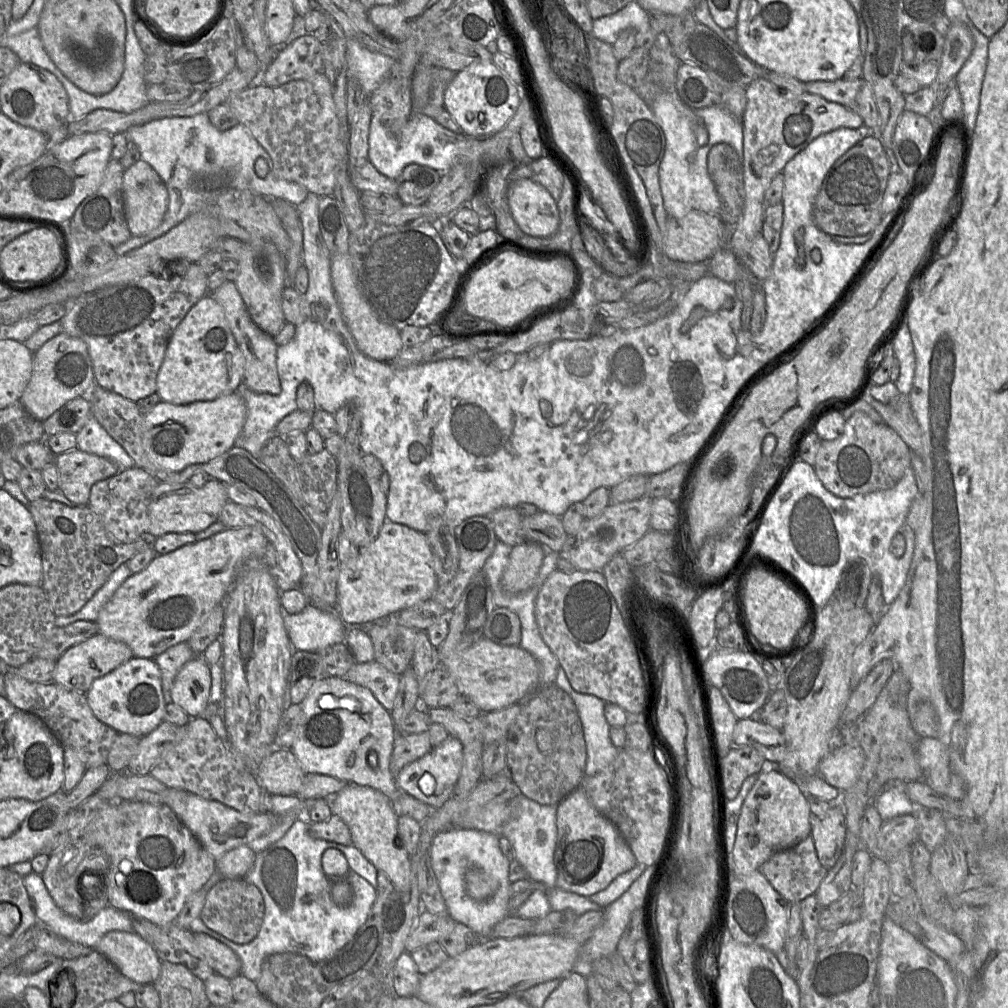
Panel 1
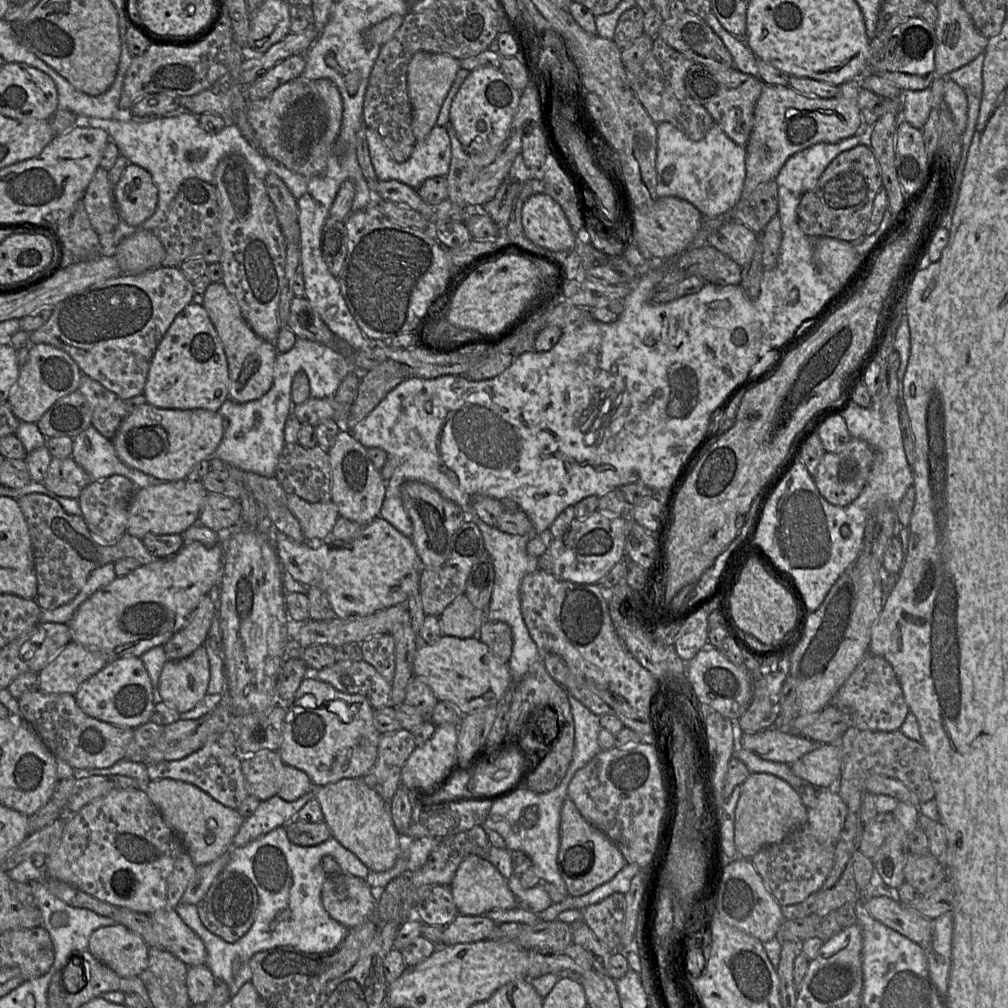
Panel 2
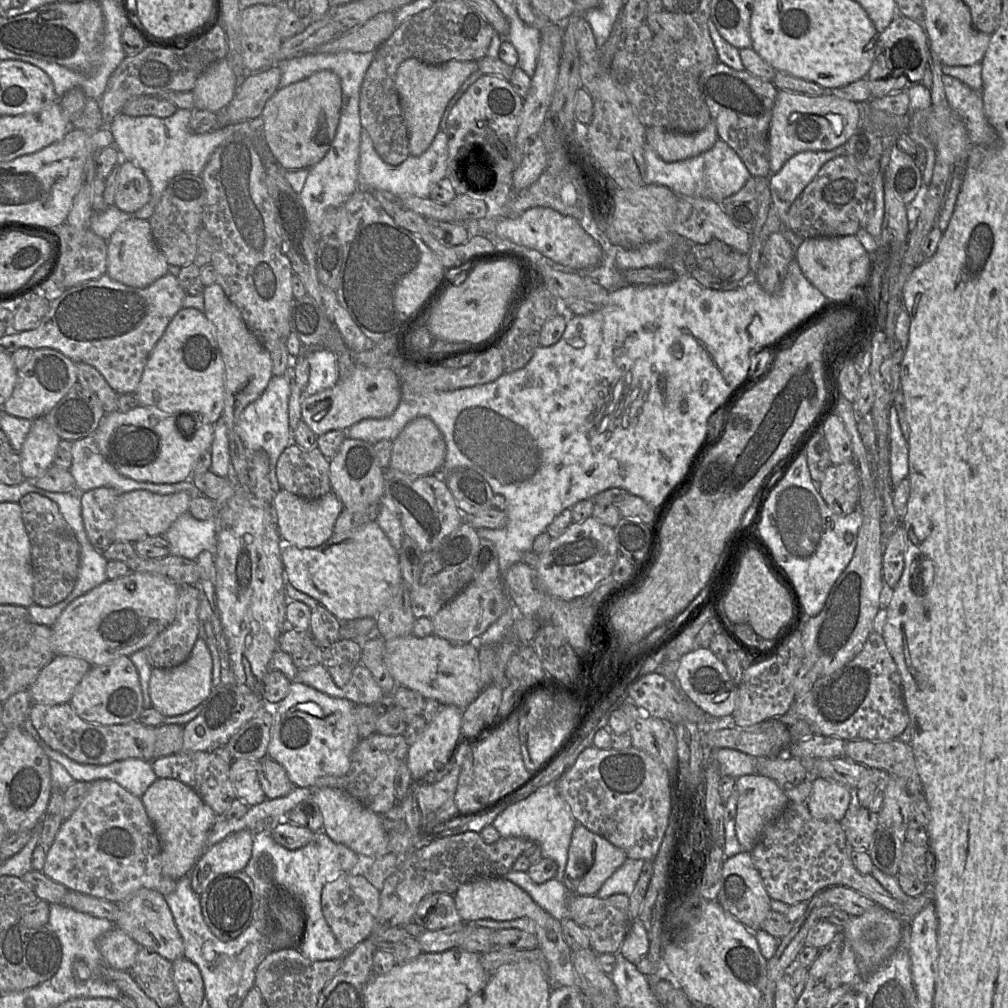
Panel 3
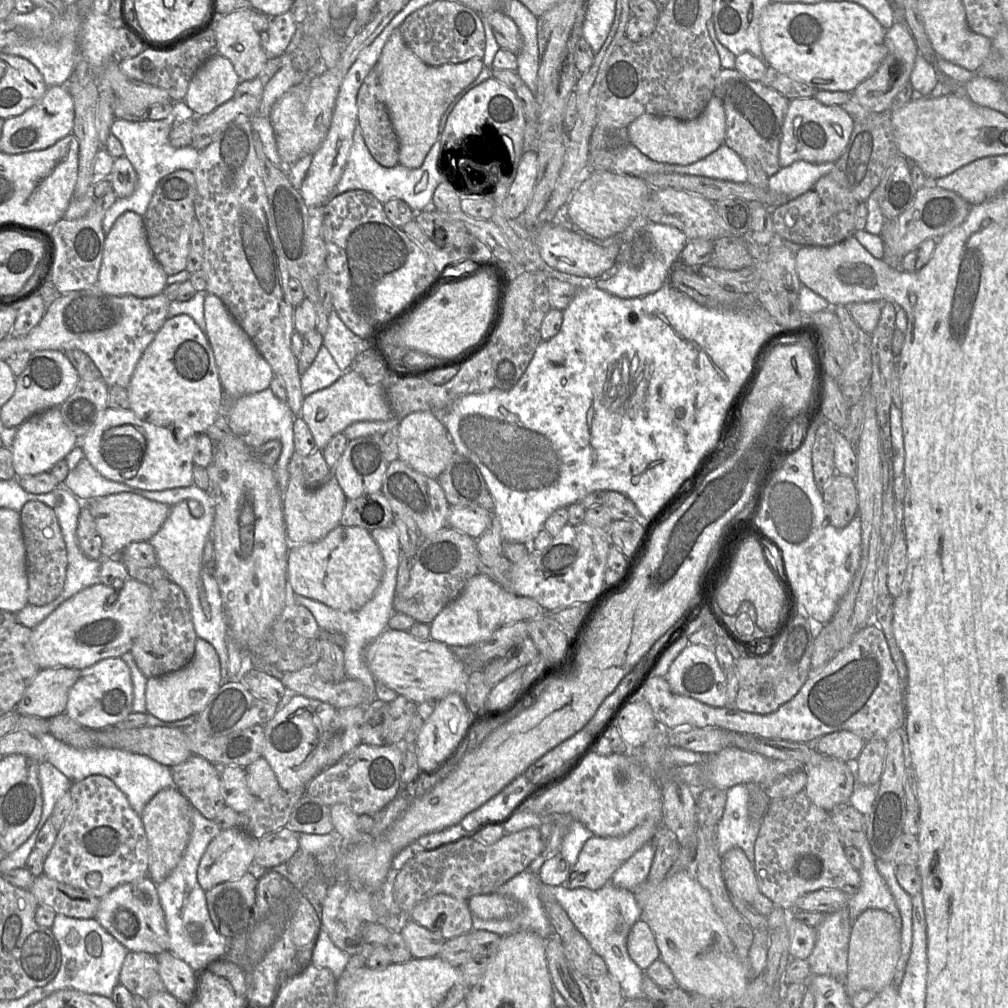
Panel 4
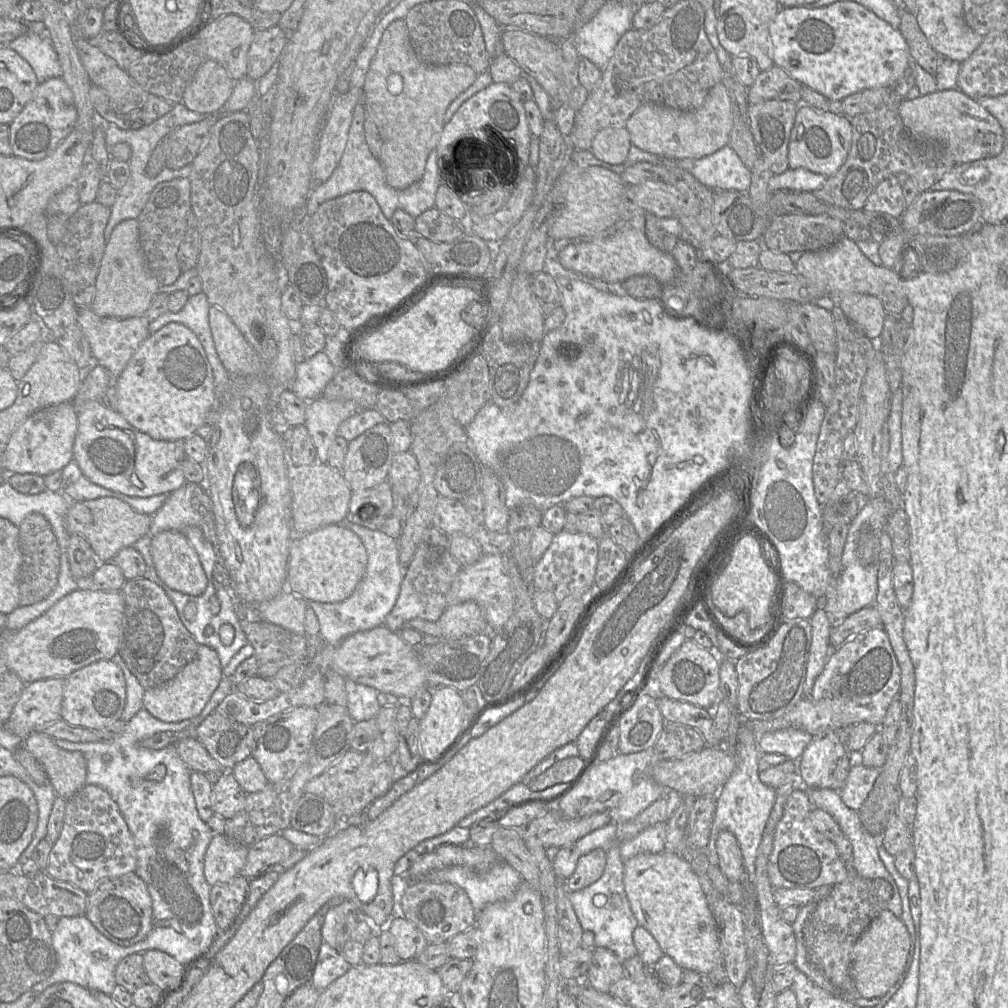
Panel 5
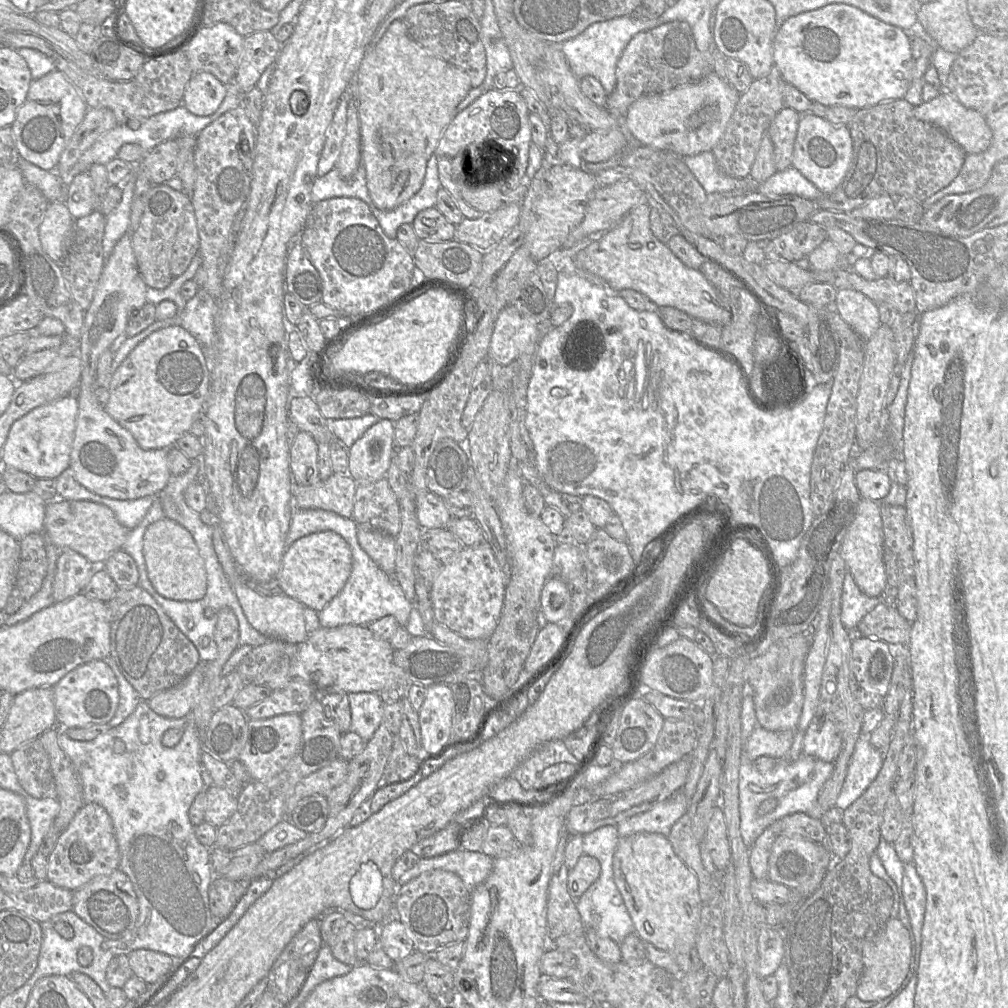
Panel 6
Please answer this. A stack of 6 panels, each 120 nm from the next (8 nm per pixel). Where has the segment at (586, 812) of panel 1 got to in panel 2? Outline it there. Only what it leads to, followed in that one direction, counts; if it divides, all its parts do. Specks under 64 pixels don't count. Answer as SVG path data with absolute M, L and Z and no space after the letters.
M566 798L561 809L557 865L568 894L580 897L612 880L627 865L627 861L618 847L603 832L588 823L575 804Z

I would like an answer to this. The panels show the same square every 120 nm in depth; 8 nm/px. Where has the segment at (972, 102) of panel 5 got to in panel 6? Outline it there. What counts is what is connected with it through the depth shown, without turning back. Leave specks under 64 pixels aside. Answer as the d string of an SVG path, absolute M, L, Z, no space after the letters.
M946 90L928 102L922 102L914 107L914 116L924 122L933 124L947 133L966 154L978 154L985 151L992 142L992 131L985 117L974 109L962 105Z

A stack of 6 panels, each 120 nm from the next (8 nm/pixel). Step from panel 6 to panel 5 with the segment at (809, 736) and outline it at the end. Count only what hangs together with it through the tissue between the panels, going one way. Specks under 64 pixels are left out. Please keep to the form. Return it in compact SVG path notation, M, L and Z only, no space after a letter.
M835 730L813 737L798 763L803 787L837 791L845 784L851 767L850 753Z

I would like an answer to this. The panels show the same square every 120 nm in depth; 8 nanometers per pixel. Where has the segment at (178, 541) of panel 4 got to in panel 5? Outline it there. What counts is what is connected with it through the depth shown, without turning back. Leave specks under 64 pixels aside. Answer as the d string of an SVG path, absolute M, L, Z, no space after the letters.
M186 481L181 487L170 492L157 513L152 516L150 529L147 532L152 537L145 545L152 562L151 541L155 535L165 530L183 531L189 526L200 526L202 515L194 510L190 503L197 485Z

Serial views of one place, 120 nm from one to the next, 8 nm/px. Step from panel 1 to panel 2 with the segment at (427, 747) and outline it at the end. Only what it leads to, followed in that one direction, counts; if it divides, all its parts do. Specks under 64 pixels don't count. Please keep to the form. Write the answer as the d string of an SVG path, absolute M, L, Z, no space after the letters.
M400 729L381 734L376 762L363 782L390 803L400 786L402 768L416 747L412 731Z

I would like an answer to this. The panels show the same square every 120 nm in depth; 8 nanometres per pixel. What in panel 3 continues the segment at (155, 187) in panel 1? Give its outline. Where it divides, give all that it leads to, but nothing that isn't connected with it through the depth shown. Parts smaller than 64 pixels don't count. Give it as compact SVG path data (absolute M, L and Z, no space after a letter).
M129 161L119 163L114 205L123 212L134 213L148 203L151 186L144 172Z

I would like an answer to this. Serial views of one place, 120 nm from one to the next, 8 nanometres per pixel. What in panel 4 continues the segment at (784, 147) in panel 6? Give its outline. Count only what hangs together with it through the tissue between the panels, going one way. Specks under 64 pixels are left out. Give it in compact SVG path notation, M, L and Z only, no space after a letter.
M722 68L715 82L713 95L723 102L726 116L724 144L742 159L757 160L770 177L780 170L779 146L782 125L789 106L789 99L778 91L753 81L736 69Z

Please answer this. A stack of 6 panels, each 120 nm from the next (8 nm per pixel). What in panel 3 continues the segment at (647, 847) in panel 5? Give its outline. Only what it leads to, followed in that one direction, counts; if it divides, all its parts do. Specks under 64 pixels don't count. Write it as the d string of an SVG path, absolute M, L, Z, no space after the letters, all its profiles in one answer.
M626 859L602 885L596 894L598 898L607 898L614 894L629 896L640 876L645 861L642 859Z

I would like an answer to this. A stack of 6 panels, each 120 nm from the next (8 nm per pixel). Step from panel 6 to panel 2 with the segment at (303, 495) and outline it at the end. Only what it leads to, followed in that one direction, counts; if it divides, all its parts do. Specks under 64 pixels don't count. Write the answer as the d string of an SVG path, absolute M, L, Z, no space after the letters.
M287 493L287 505L298 520L307 542L312 547L320 547L327 542L339 518L337 506L333 501L311 503Z

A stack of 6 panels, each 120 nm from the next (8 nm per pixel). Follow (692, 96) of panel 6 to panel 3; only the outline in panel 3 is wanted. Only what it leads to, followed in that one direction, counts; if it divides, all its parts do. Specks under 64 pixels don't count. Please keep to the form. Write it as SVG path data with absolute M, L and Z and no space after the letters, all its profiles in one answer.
M711 119L705 128L695 134L677 133L657 127L647 127L646 143L654 148L665 162L676 162L698 156L713 147L718 139L715 122Z

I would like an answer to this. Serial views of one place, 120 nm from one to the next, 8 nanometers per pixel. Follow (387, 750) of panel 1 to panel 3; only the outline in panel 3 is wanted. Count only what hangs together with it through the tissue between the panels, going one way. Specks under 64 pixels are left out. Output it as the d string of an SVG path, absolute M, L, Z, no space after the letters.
M298 681L290 684L283 700L271 705L273 722L267 755L283 766L294 787L313 788L321 777L343 776L348 772L352 753L361 740L353 717L354 707L347 699L329 696Z

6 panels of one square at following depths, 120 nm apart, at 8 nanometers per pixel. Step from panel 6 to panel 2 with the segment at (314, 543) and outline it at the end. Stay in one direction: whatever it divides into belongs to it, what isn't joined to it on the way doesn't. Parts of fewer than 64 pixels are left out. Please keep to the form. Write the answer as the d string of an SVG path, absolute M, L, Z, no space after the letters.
M377 517L365 525L364 529L361 531L358 538L356 538L351 543L335 543L334 540L329 537L327 542L322 543L320 547L312 547L308 542L305 543L296 543L289 537L287 537L282 532L279 532L275 528L275 551L280 563L281 567L289 573L289 575L296 580L297 582L310 587L316 586L324 591L330 601L333 611L336 614L336 617L340 619L346 619L351 616L368 616L374 614L383 609L387 609L391 606L395 605L405 605L406 601L411 594L411 592L420 585L420 577L423 571L423 563L416 551L415 545L412 541L411 537L403 535L400 531L398 531L394 526L392 526L389 522L384 520L381 517Z

